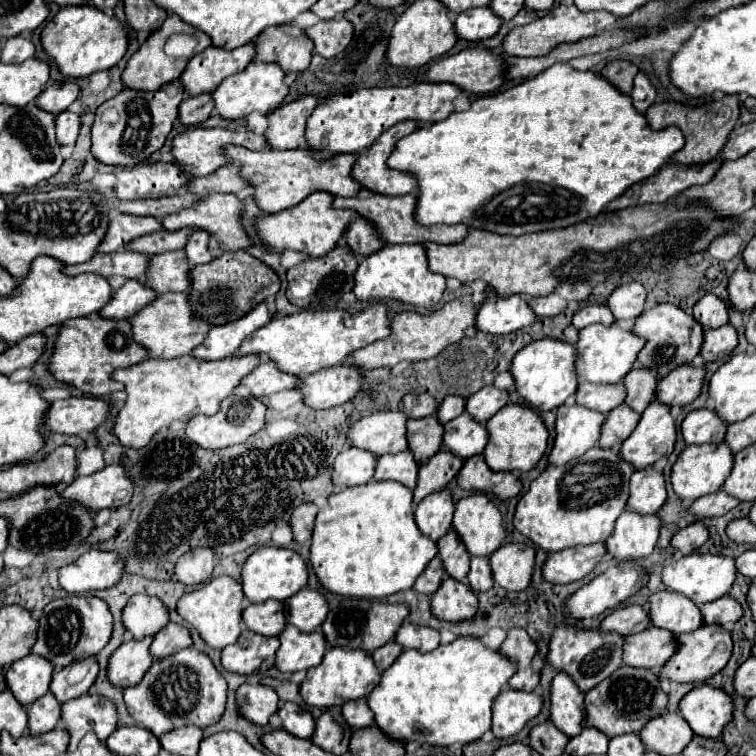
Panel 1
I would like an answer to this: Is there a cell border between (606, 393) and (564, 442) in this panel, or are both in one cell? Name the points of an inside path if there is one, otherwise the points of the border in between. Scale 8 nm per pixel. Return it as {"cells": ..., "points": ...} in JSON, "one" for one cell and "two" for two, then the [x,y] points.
{"cells":"two","points":[[572,400],[576,401],[577,404],[582,404],[584,407],[590,408],[591,410],[596,410],[597,412],[608,414]]}

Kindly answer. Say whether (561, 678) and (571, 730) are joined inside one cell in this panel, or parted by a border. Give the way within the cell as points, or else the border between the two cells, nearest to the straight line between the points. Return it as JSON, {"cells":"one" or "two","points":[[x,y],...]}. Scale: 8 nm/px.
{"cells":"one","points":[[575,718]]}

